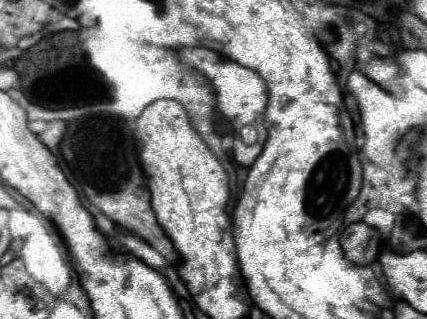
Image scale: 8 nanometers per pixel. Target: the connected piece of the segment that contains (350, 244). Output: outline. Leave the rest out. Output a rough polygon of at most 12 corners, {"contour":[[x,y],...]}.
{"contour":[[363,221],[341,233],[345,257],[369,265],[381,247],[381,233]]}

